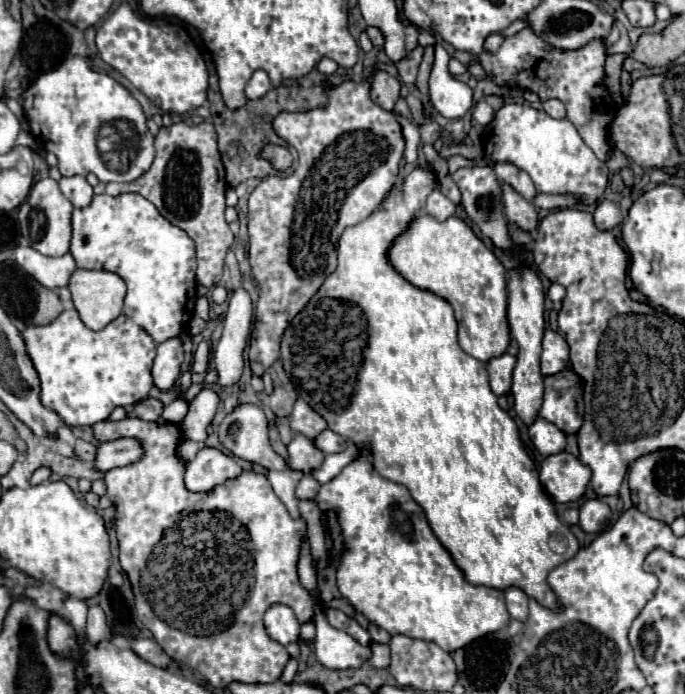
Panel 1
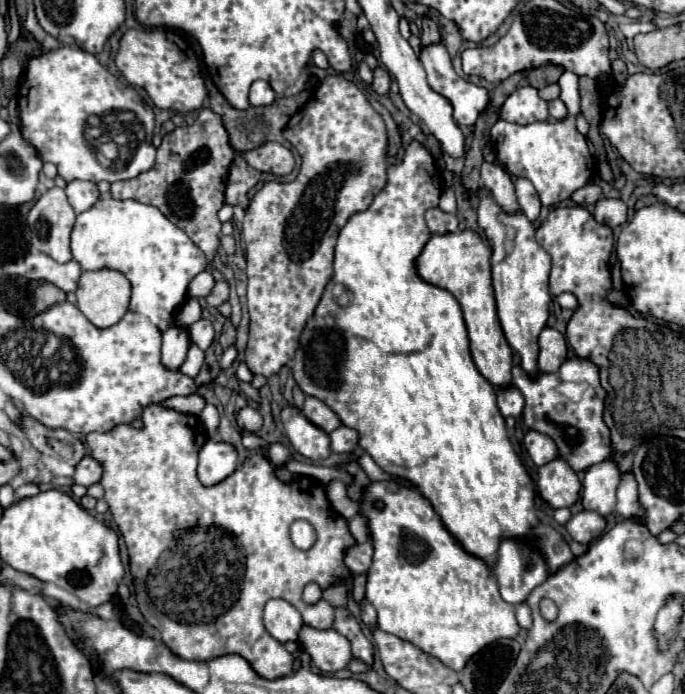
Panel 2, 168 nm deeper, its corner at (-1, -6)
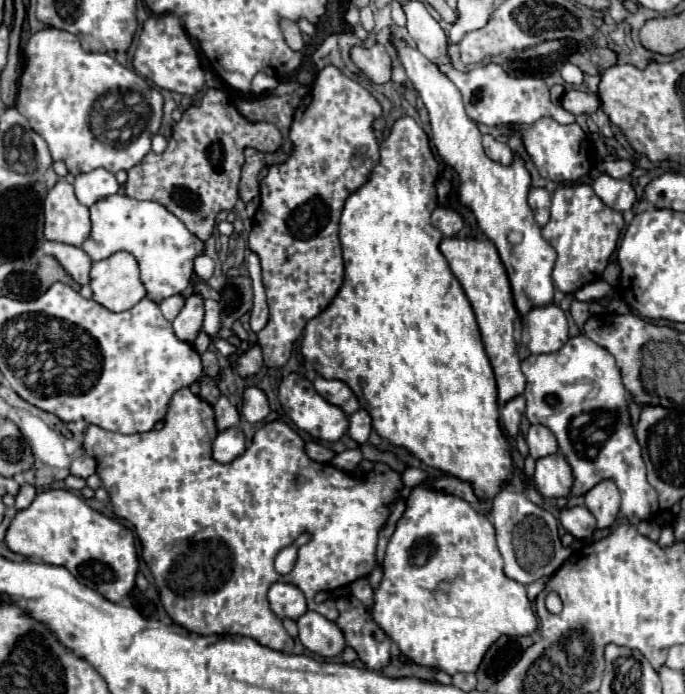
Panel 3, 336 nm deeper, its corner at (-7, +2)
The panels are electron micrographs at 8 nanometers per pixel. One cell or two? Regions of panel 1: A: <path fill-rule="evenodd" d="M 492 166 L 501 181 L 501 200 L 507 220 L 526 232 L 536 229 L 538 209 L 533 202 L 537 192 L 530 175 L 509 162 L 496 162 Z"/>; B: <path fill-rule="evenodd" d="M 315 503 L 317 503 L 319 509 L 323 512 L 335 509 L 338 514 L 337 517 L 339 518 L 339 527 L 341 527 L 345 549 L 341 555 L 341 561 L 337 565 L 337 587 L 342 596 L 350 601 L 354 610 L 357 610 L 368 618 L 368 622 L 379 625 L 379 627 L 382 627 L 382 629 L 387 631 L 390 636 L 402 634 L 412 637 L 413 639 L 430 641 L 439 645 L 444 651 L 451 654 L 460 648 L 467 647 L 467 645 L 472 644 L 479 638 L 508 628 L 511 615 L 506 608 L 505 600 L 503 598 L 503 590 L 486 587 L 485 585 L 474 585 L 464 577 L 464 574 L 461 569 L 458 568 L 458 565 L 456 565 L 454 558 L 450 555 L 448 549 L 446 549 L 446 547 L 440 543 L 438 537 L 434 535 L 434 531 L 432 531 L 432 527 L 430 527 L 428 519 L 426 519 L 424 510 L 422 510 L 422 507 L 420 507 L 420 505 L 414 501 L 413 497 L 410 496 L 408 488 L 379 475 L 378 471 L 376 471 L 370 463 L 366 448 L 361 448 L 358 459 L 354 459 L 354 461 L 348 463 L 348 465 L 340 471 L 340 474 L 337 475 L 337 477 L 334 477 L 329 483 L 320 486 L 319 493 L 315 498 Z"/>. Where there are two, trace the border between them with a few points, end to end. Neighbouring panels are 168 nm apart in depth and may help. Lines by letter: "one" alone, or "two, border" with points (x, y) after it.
A: two, border (501, 182), (506, 182), (532, 202)
B: one

